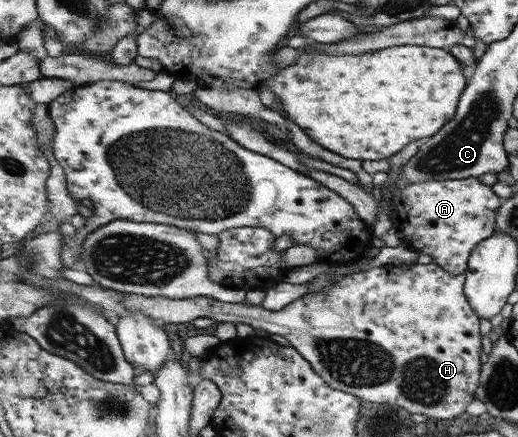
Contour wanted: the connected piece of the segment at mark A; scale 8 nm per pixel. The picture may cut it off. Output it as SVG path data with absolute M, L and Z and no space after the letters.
M479 178L447 179L444 181L427 181L404 186L400 197L391 200L389 217L393 228L404 234L406 247L426 253L446 272L452 275L466 274L470 257L480 242L486 241L496 231L496 216L500 209L500 198L492 186L483 185Z

